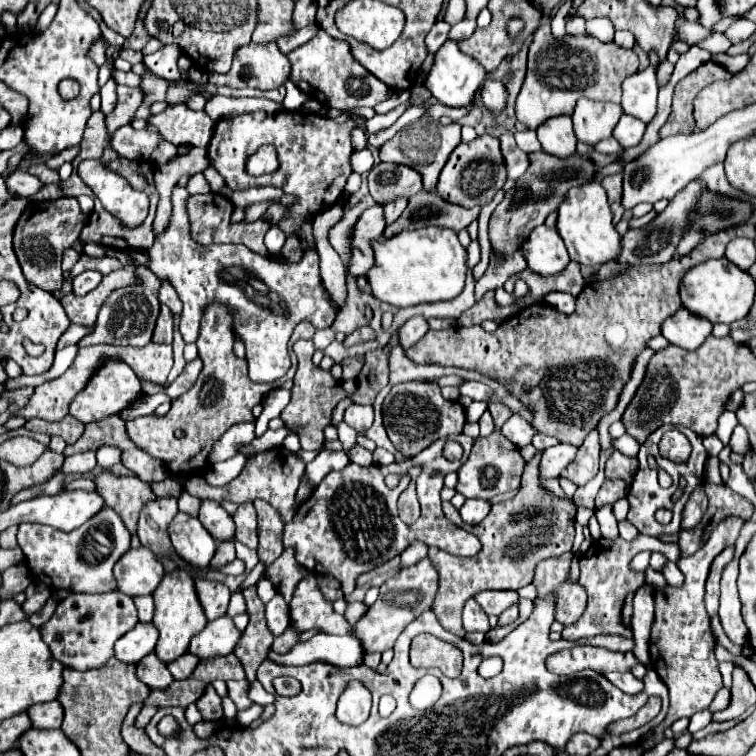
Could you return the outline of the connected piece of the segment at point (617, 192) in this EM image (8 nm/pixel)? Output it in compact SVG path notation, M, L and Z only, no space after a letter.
M616 173L616 175L608 175L602 179L602 187L606 189L608 193L608 201L610 201L610 207L613 213L614 224L617 224L624 213L622 205L620 205L620 199L622 199L622 173Z

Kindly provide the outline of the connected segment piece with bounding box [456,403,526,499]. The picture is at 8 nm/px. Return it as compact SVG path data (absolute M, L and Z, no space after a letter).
M494 403L488 407L490 414L494 420L494 433L488 437L478 437L474 441L472 453L468 457L468 461L458 469L458 485L456 491L462 493L464 497L476 497L476 499L492 499L494 495L500 493L508 493L508 491L516 491L520 487L520 477L522 471L526 467L526 461L520 455L520 449L516 449L516 445L512 445L500 431L500 427L510 419L512 412L505 405Z

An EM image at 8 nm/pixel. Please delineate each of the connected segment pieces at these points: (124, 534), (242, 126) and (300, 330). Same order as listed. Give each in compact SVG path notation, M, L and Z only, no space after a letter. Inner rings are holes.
M104 505L98 515L70 533L38 523L22 523L18 527L18 545L26 557L26 565L36 567L38 579L48 587L52 583L56 589L72 589L76 593L106 593L108 589L116 589L112 567L130 549L130 533L122 517Z
M264 111L244 113L238 117L226 117L216 123L212 141L208 143L208 159L210 165L224 177L230 189L272 185L280 187L284 195L292 195L296 201L286 207L286 213L278 221L278 227L286 233L286 237L296 237L296 231L304 223L312 223L318 213L338 203L342 197L346 179L352 175L352 131L358 127L360 125L354 119L336 123L324 115L304 115L302 111L282 111L272 117ZM262 145L272 145L276 149L280 165L276 171L256 177L246 171L246 161Z
M210 305L206 309L202 331L196 341L198 355L204 363L198 381L190 391L180 395L172 401L172 409L164 417L146 415L136 417L132 421L126 421L126 433L130 441L142 451L146 451L150 457L156 457L166 465L166 469L176 477L188 477L204 469L204 465L210 465L210 453L214 443L236 423L254 421L252 407L264 401L264 395L268 395L272 389L280 387L287 380L292 380L298 360L293 351L293 345L299 339L312 339L314 327L310 323L300 323L291 336L288 350L291 357L291 367L288 373L280 381L274 383L252 383L248 379L248 363L245 358L234 357L232 345L236 341L232 333L232 315L224 305Z

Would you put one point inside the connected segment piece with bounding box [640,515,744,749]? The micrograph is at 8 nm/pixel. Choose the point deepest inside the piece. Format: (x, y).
(681, 644)

